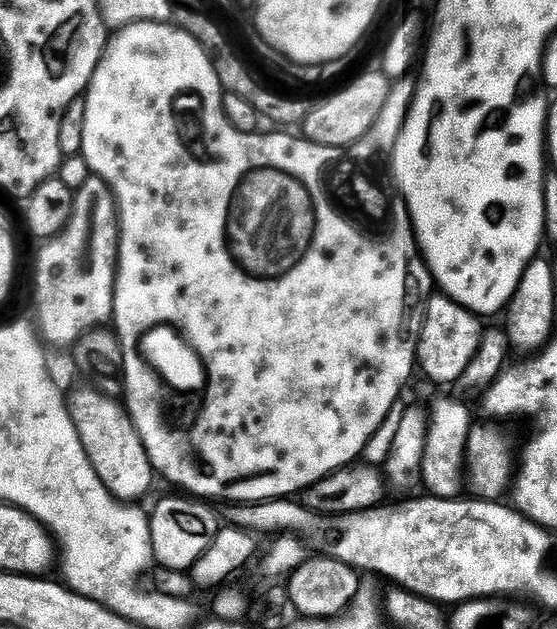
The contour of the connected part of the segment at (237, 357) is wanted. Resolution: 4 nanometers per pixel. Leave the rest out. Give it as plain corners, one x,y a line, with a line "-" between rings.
133,21
130,25
123,25
117,30
118,34
111,36
106,43
106,49
102,52
98,66
90,79
84,98
83,119
83,143
80,156
88,163
91,174
99,177
108,188
114,192
114,201
118,205
118,223
120,226
120,236
118,239
118,267
114,279
114,315
112,318
113,328
116,330
118,341
122,346
123,361
120,373
126,376
126,397
124,404
134,420
136,431
148,451
151,463
154,464
155,474
166,481
171,481
174,485
179,485
187,494
193,495
198,499
210,499
206,497
219,497
225,503
249,503
251,501
277,501
279,499
290,499
295,495
301,494
318,481
323,481
330,473
335,473
337,469
347,468
359,460
365,451
365,445
375,435
385,417
392,407
403,396
402,388
406,385
406,380
410,377
410,372
416,369
416,354
418,352
418,332
422,330
422,317
420,314
424,309
424,302
427,300
426,281
431,280
430,272
422,259
416,261
386,261
385,252
373,249
368,242
358,237
356,227
350,227
344,223
341,212
337,208
326,209
326,201
322,201
322,193
318,193
318,179
316,179
316,207
312,207
310,217
312,219
300,219
300,217
286,217
284,215
284,165
290,167
294,173
312,173
320,171
325,174
331,167
330,160
336,157
336,150
327,145
317,145
307,141
305,136
298,135
293,137
290,131
274,131
278,133
241,133
232,122
226,121
226,113
222,110
222,97
224,90
220,79
216,79
216,71
208,59
208,55
196,43
192,35
185,33
173,23
165,21

